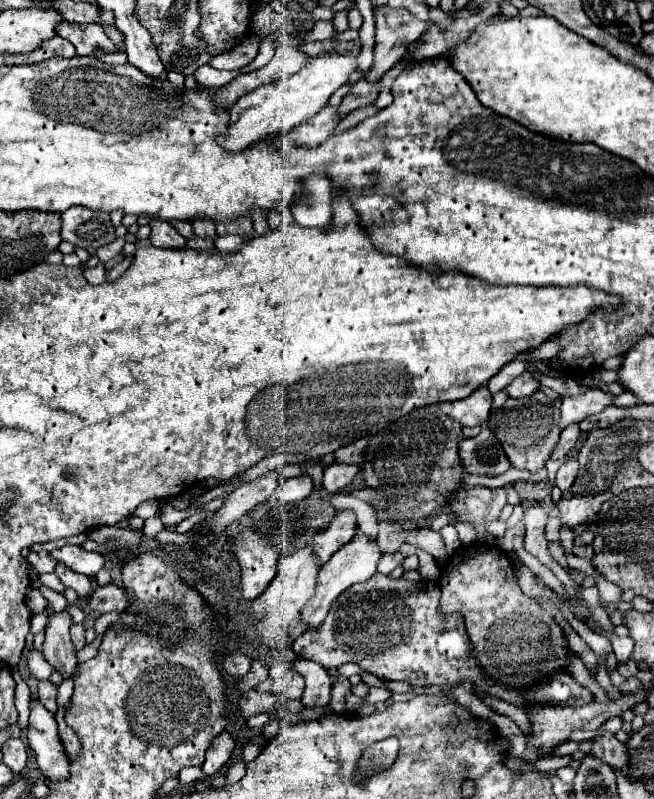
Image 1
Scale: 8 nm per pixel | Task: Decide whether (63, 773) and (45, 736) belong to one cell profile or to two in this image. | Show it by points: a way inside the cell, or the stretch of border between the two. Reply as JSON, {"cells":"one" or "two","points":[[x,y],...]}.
{"cells":"one","points":[[55,754]]}

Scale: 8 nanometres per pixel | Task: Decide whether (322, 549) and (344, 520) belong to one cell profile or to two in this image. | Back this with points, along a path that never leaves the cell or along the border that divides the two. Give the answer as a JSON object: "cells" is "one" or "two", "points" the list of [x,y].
{"cells":"one","points":[[334,530]]}

